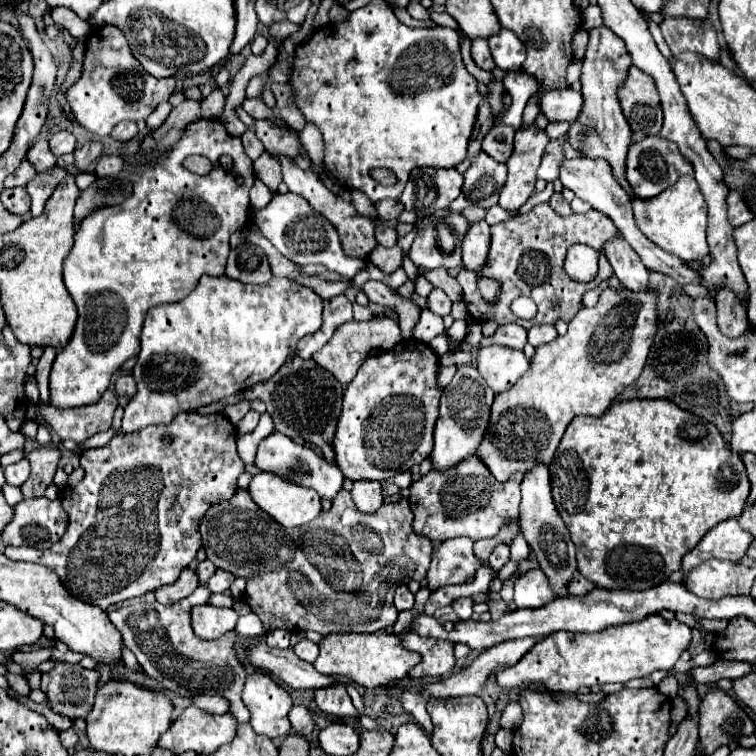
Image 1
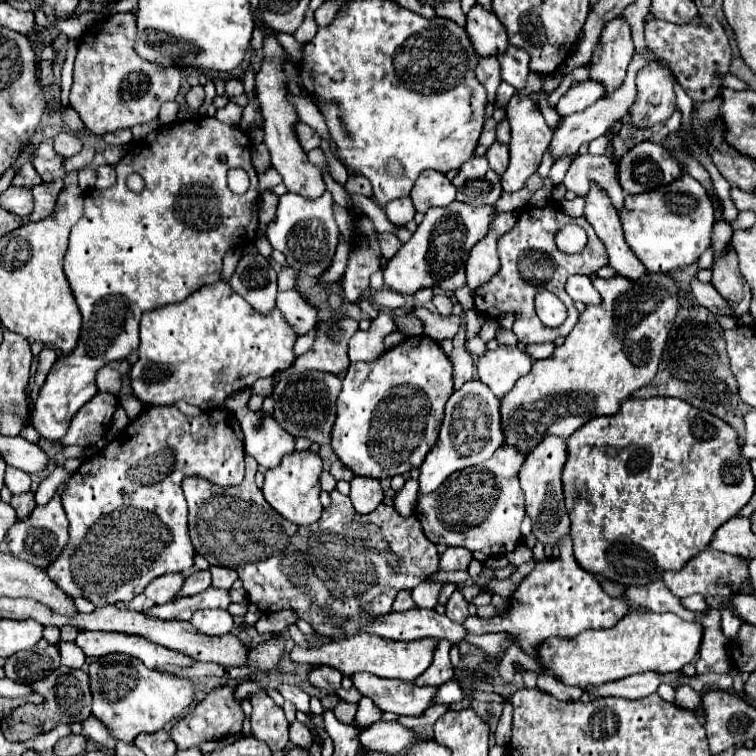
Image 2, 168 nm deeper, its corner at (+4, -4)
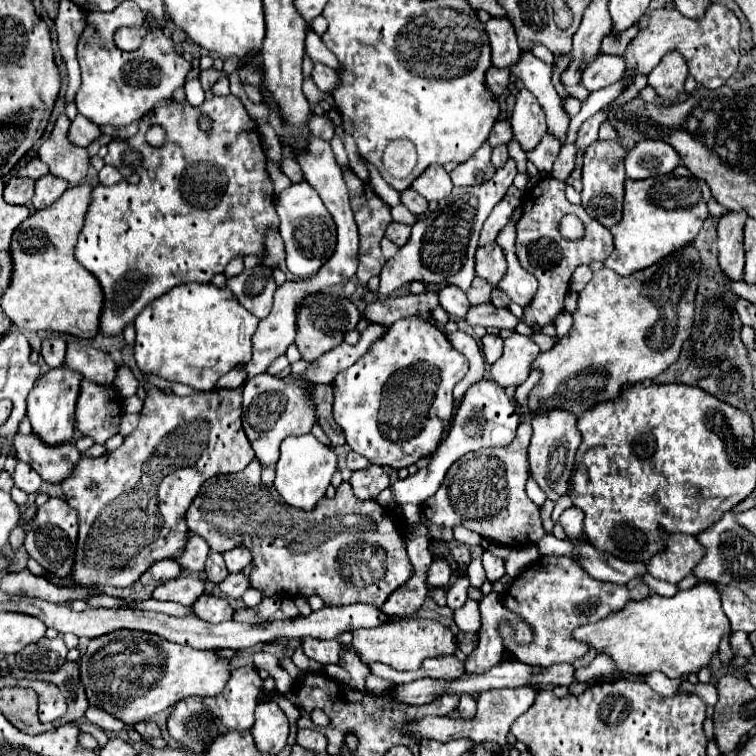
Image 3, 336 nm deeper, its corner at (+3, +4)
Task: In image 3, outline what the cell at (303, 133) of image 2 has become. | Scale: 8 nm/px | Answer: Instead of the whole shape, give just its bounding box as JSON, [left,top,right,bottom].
[308,115,336,141]

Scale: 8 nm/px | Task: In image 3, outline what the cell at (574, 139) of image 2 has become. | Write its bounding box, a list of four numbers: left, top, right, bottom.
[624,5,740,89]

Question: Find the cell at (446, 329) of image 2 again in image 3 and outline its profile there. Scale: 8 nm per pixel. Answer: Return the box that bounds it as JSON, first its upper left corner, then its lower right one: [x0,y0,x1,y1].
[466,303,518,329]

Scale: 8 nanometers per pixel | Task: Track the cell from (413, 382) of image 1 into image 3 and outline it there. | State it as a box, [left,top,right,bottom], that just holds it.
[332,317,468,469]

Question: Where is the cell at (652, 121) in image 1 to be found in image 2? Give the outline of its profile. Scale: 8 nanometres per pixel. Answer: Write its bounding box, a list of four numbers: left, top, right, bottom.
[627,63,677,131]

